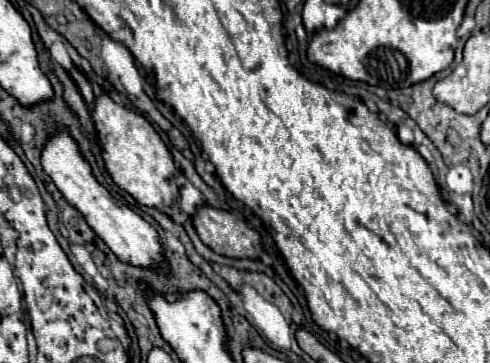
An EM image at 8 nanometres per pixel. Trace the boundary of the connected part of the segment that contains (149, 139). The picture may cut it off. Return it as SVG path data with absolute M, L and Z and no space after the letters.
M107 93L95 97L91 111L95 119L95 133L99 139L105 169L111 175L111 179L121 189L131 193L141 205L171 207L173 201L177 199L177 185L169 183L169 179L177 175L177 167L167 145L157 135L153 125L141 113L117 105Z

